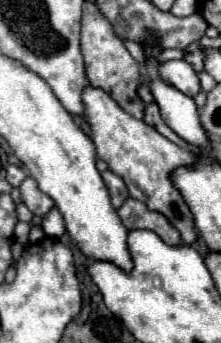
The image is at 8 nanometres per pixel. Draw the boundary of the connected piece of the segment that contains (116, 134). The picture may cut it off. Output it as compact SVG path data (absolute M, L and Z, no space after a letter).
M86 87L82 99L86 105L90 137L96 145L100 159L108 163L110 171L124 179L130 197L146 203L148 209L162 213L170 221L170 225L178 229L182 243L192 245L198 239L194 217L180 191L174 187L170 175L178 167L192 167L196 163L196 157L190 151L172 143L170 139L164 139L164 135L160 135L154 127L148 127L148 123L128 115L124 109L116 105L116 101L108 93L94 87Z

